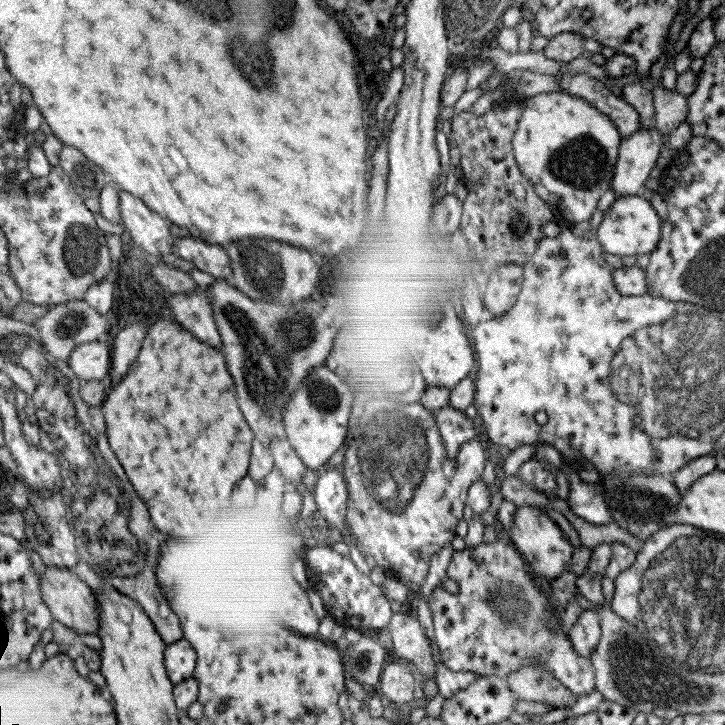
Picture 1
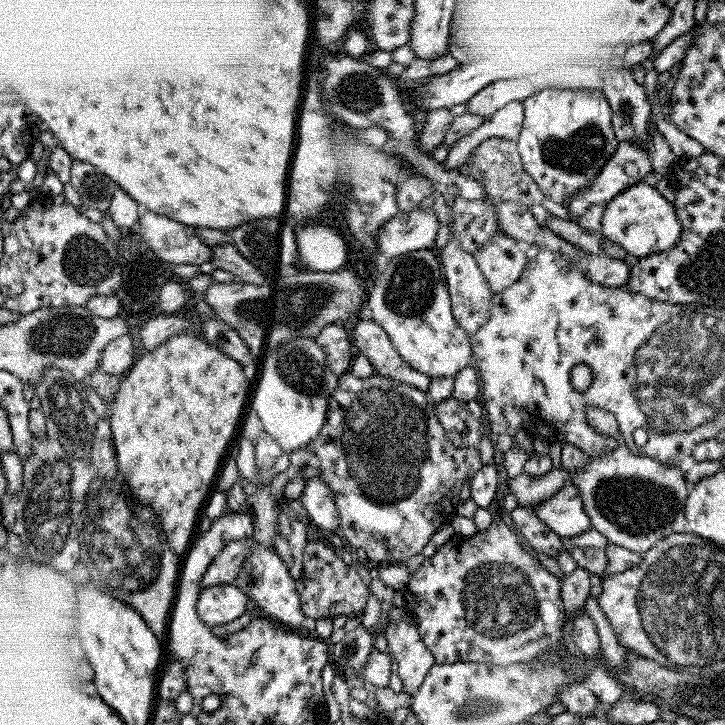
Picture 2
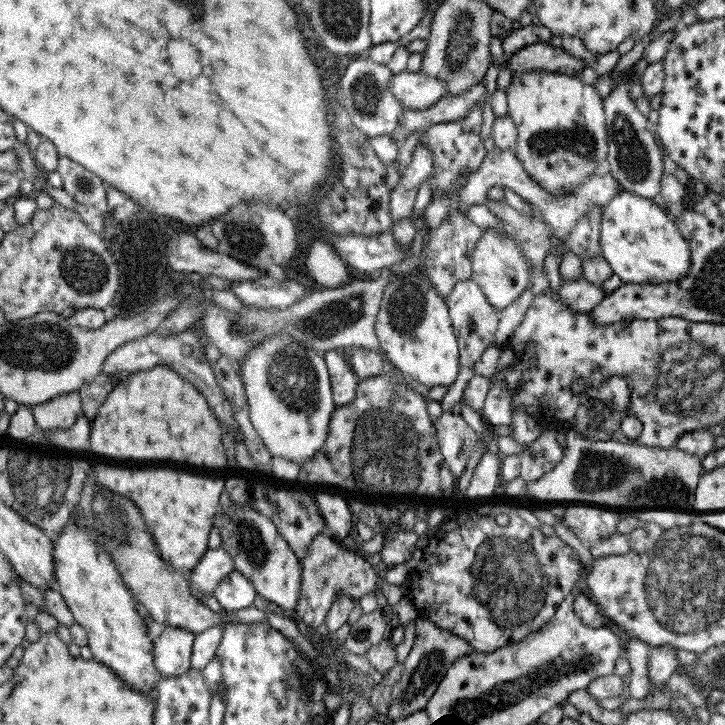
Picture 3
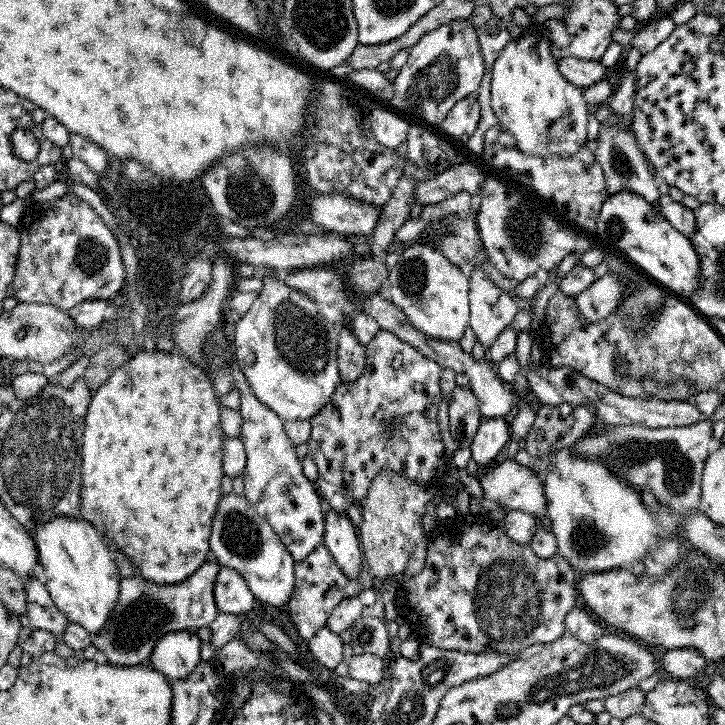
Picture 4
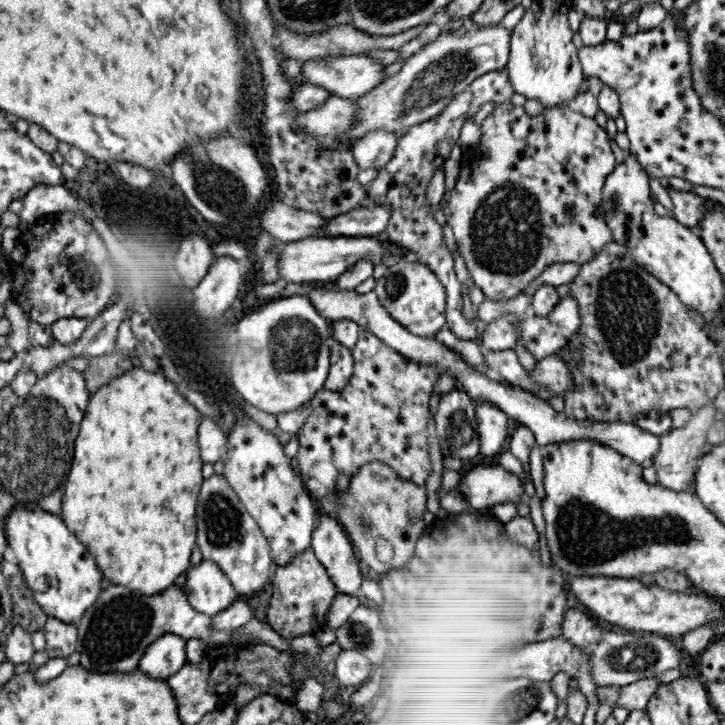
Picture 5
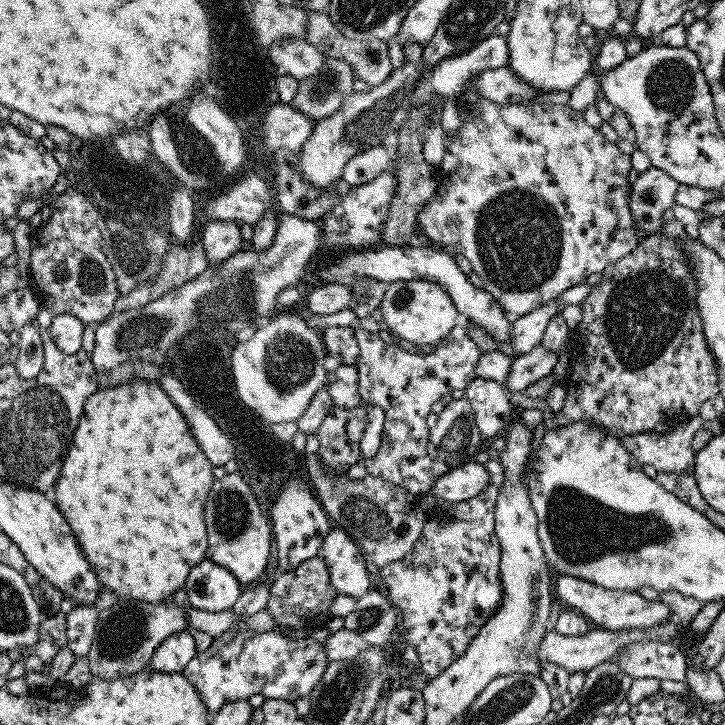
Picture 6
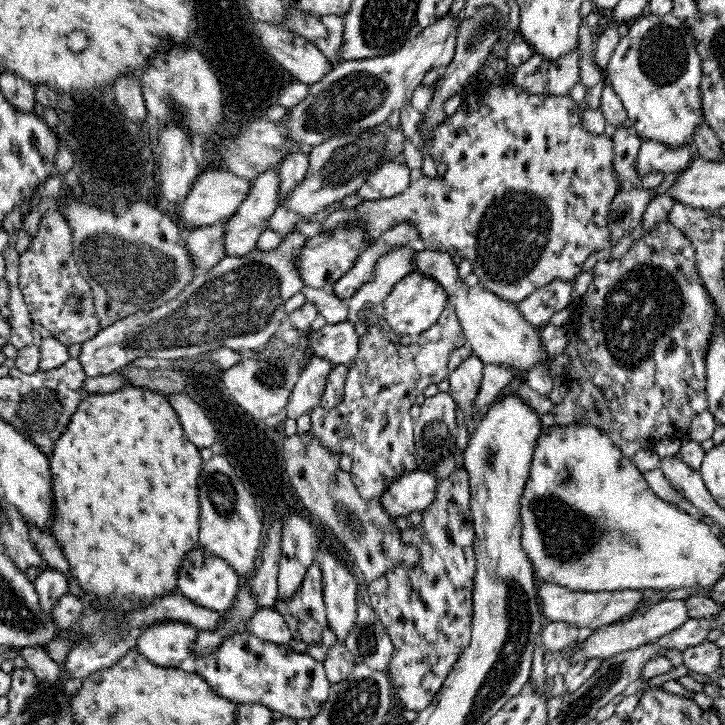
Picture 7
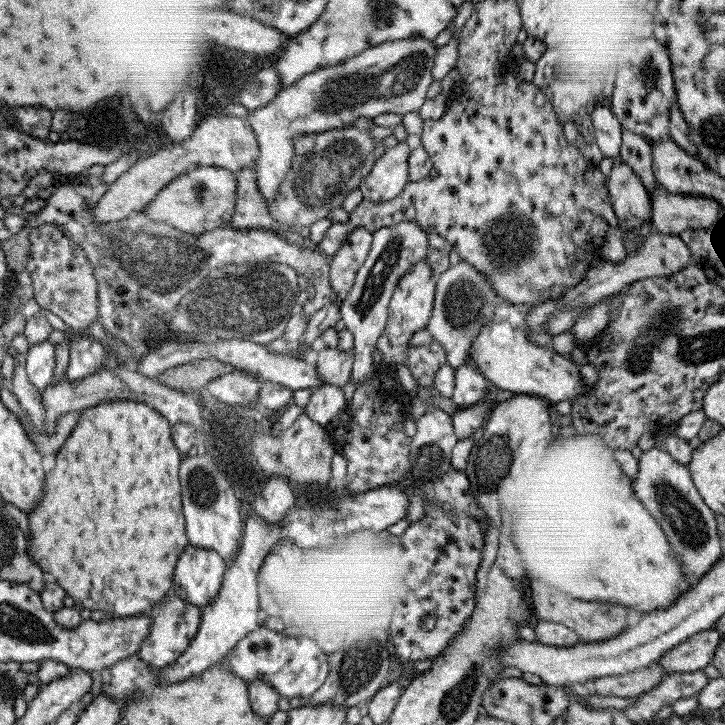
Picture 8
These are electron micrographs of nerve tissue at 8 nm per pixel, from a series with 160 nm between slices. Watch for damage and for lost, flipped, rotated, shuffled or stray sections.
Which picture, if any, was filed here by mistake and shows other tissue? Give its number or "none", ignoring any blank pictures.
none

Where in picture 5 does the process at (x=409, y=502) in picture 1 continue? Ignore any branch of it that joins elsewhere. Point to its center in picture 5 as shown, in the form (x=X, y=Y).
(x=380, y=418)

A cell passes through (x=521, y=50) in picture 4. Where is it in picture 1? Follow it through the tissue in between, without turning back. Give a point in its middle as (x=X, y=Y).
(x=566, y=150)

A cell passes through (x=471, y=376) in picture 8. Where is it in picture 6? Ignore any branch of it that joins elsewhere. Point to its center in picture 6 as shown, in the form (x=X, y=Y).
(x=492, y=412)

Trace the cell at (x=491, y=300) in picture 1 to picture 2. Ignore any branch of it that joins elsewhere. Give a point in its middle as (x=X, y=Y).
(x=500, y=260)

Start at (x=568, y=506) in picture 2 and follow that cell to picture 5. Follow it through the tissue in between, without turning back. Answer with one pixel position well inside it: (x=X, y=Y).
(x=481, y=487)

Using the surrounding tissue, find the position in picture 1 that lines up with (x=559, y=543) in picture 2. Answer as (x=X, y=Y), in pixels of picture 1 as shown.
(x=563, y=540)

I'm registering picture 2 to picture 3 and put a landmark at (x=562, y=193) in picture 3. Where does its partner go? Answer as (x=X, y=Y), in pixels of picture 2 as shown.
(x=566, y=177)

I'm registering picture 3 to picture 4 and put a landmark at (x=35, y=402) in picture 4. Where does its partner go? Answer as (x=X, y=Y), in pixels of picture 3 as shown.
(x=30, y=427)

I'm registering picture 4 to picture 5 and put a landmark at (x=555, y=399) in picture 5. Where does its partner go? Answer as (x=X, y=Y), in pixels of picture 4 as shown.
(x=561, y=395)

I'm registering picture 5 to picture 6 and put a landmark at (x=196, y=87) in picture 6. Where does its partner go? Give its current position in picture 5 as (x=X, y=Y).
(x=195, y=95)

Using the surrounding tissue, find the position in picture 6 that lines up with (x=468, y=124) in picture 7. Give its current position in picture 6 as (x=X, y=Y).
(x=454, y=119)

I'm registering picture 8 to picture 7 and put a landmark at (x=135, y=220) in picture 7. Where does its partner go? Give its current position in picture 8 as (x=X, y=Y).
(x=145, y=209)

